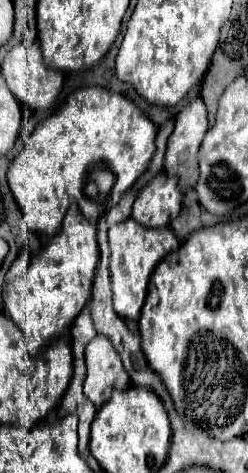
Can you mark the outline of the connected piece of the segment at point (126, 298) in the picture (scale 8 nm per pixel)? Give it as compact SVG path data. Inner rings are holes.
M126 218L126 222L118 222L110 226L108 230L110 240L110 274L112 274L112 294L114 294L114 310L128 320L138 320L140 308L146 298L148 290L148 278L158 266L158 262L180 248L180 242L172 228L146 228L138 224L132 218Z

